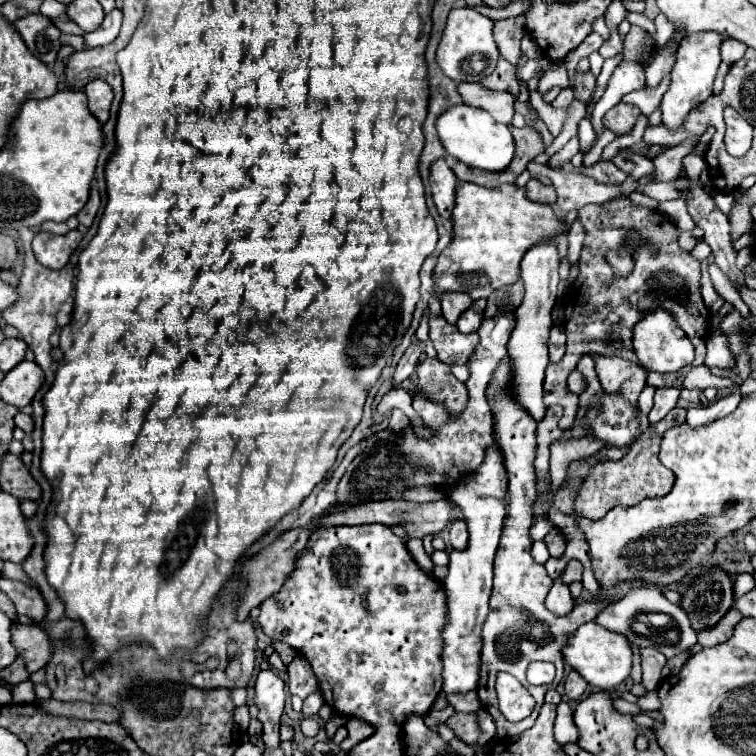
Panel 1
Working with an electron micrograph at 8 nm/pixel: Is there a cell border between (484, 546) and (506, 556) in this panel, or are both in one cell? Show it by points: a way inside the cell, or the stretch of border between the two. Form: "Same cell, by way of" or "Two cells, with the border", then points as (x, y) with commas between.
Two cells, with the border (491, 595), (492, 579), (494, 578), (494, 557), (497, 548), (499, 547), (499, 542), (504, 528), (504, 521), (506, 519)

